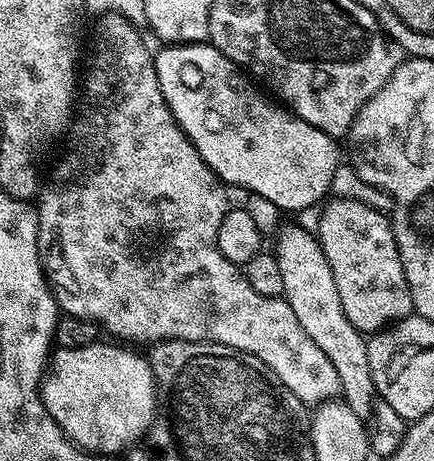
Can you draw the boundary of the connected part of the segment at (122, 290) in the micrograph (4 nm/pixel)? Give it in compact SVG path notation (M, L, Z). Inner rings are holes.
M109 17L108 23L104 26L104 35L100 38L100 43L96 46L96 55L92 58L92 67L88 70L88 79L83 79L82 93L78 98L78 109L70 123L70 135L74 140L74 146L65 152L64 159L56 166L56 171L52 174L52 179L43 183L38 194L38 252L40 253L40 263L44 269L44 277L55 287L56 305L61 311L64 310L72 318L81 318L84 322L97 322L104 330L109 330L113 334L113 339L129 338L132 342L169 342L178 340L179 342L217 342L226 344L235 350L241 350L247 354L258 356L262 364L266 364L273 376L302 404L319 404L335 399L340 394L338 384L338 372L334 372L334 364L326 360L326 352L306 336L302 324L298 324L298 316L294 316L294 311L290 304L284 301L283 297L270 298L268 296L258 296L250 284L246 284L241 267L235 266L218 248L218 224L226 216L230 209L228 202L229 191L225 183L220 181L219 176L206 165L200 153L194 148L194 144L182 132L182 128L174 120L170 108L160 91L156 69L152 63L153 51L144 47L144 42L140 39L140 34L135 25L125 21L121 17Z

